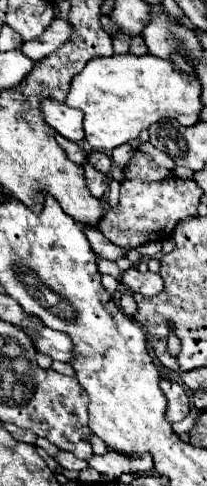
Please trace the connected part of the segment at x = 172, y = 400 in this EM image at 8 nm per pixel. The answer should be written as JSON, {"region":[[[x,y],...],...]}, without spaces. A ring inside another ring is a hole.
{"region":[[[161,377],[159,385],[167,397],[167,419],[169,419],[169,423],[177,423],[177,421],[185,419],[189,415],[189,397],[185,393],[185,387],[167,379],[167,377]]]}

